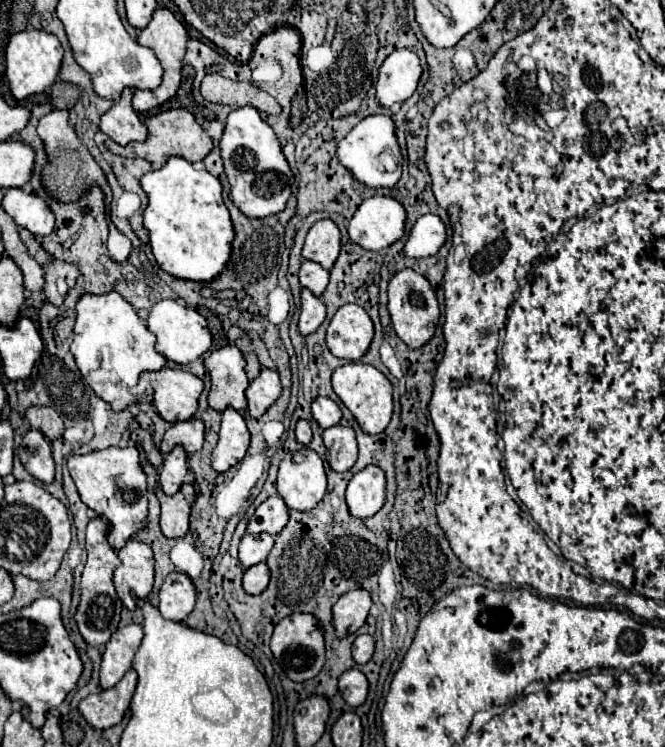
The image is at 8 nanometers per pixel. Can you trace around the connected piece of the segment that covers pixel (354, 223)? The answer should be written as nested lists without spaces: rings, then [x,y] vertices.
[[[392,196],[366,198],[348,224],[352,242],[366,250],[382,250],[404,236],[406,210]]]

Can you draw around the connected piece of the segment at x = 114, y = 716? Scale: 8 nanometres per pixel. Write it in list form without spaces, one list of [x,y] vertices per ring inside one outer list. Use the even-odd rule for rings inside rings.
[[[128,670],[114,688],[90,694],[78,704],[78,708],[82,716],[88,720],[88,724],[96,730],[116,726],[122,722],[126,710],[130,708],[136,684],[138,684],[136,670]]]

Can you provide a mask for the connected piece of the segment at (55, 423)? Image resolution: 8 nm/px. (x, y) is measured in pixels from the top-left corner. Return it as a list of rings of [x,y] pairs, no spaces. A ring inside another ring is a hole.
[[[30,406],[26,410],[26,420],[34,430],[40,430],[48,440],[56,440],[64,434],[64,422],[56,410],[48,406]]]

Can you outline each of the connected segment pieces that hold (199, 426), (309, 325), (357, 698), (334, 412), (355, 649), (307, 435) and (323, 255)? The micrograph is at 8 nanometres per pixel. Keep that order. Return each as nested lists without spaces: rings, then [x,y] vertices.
[[[192,418],[192,420],[186,420],[186,422],[172,424],[172,428],[164,434],[160,450],[166,456],[178,444],[182,444],[188,454],[198,452],[204,444],[204,422]]]
[[[302,288],[302,312],[300,312],[300,320],[298,320],[298,330],[300,334],[312,334],[318,330],[318,326],[324,322],[326,318],[326,306],[324,302],[314,296],[308,288]]]
[[[356,668],[346,670],[346,672],[340,676],[338,686],[340,686],[342,698],[344,698],[350,706],[356,708],[356,706],[362,706],[362,704],[364,704],[364,700],[366,700],[366,696],[368,696],[368,678],[366,678],[360,670],[356,670]]]
[[[316,398],[312,402],[312,416],[318,420],[320,428],[332,428],[332,426],[336,426],[340,422],[342,410],[330,398]]]
[[[370,634],[358,636],[352,644],[352,656],[356,664],[366,664],[374,656],[374,650],[376,650],[376,640]]]
[[[298,420],[298,424],[296,424],[296,440],[300,444],[310,444],[310,440],[312,440],[312,426],[310,426],[308,420]]]
[[[324,218],[310,228],[302,248],[302,256],[308,260],[316,260],[326,270],[330,270],[340,254],[340,246],[342,242],[340,242],[340,230],[336,222]]]

